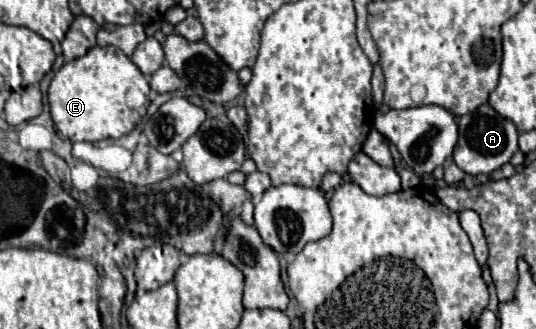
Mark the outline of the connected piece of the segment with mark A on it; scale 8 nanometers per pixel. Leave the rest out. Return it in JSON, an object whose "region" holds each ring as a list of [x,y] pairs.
{"region":[[[482,104],[476,112],[462,116],[458,122],[458,130],[460,130],[460,138],[454,148],[454,162],[466,174],[472,174],[472,176],[492,174],[494,170],[502,168],[518,150],[516,126],[510,120],[502,118],[490,104]]]}

